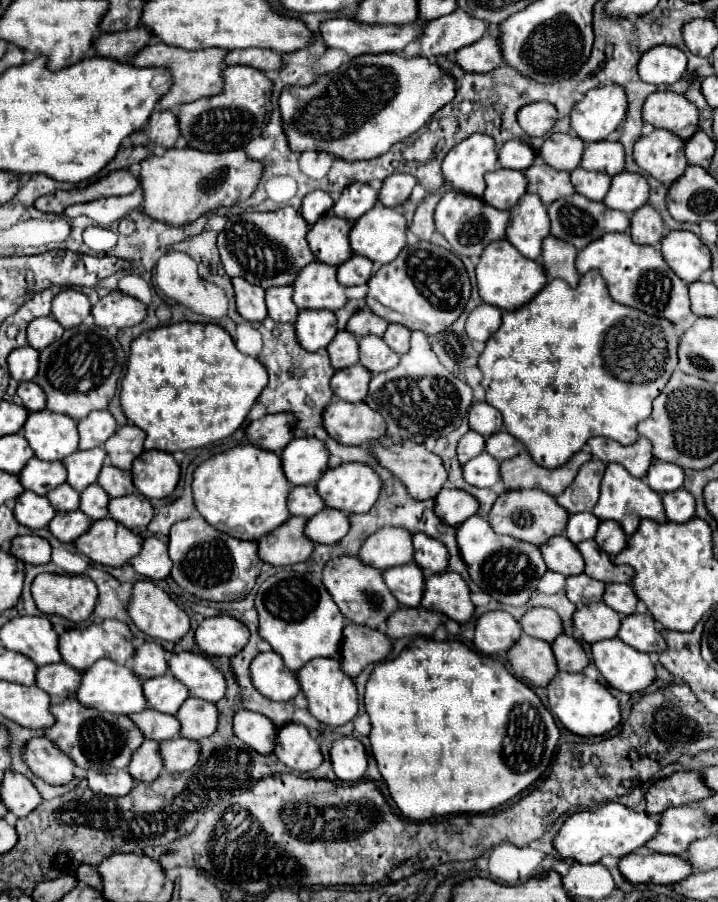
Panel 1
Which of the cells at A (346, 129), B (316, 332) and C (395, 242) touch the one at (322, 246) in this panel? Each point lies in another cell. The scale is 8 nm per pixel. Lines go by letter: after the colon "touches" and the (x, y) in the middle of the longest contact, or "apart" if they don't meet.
A: apart
B: apart
C: touches (349, 240)

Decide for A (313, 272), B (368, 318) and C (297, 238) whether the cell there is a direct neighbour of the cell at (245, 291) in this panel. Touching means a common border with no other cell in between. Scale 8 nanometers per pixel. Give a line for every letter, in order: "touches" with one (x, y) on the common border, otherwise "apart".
A: apart
B: apart
C: touches (249, 282)

